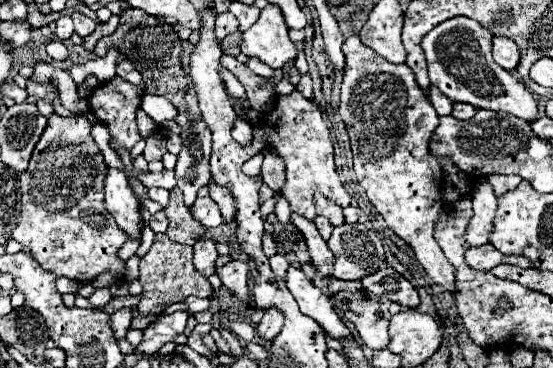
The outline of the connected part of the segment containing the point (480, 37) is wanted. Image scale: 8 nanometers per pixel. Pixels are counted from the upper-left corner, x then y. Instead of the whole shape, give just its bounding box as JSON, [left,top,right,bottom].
[421,16,537,122]

